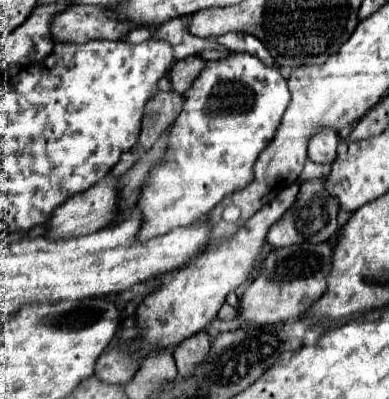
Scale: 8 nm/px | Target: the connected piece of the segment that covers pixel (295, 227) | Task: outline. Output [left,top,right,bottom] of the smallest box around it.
[266,178,340,248]

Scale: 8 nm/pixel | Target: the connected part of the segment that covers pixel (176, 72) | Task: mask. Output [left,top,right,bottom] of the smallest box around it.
[170,56,206,94]

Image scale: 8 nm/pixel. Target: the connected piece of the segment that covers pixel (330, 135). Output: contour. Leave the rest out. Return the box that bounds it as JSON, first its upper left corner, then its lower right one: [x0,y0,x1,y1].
[308,128,338,162]

